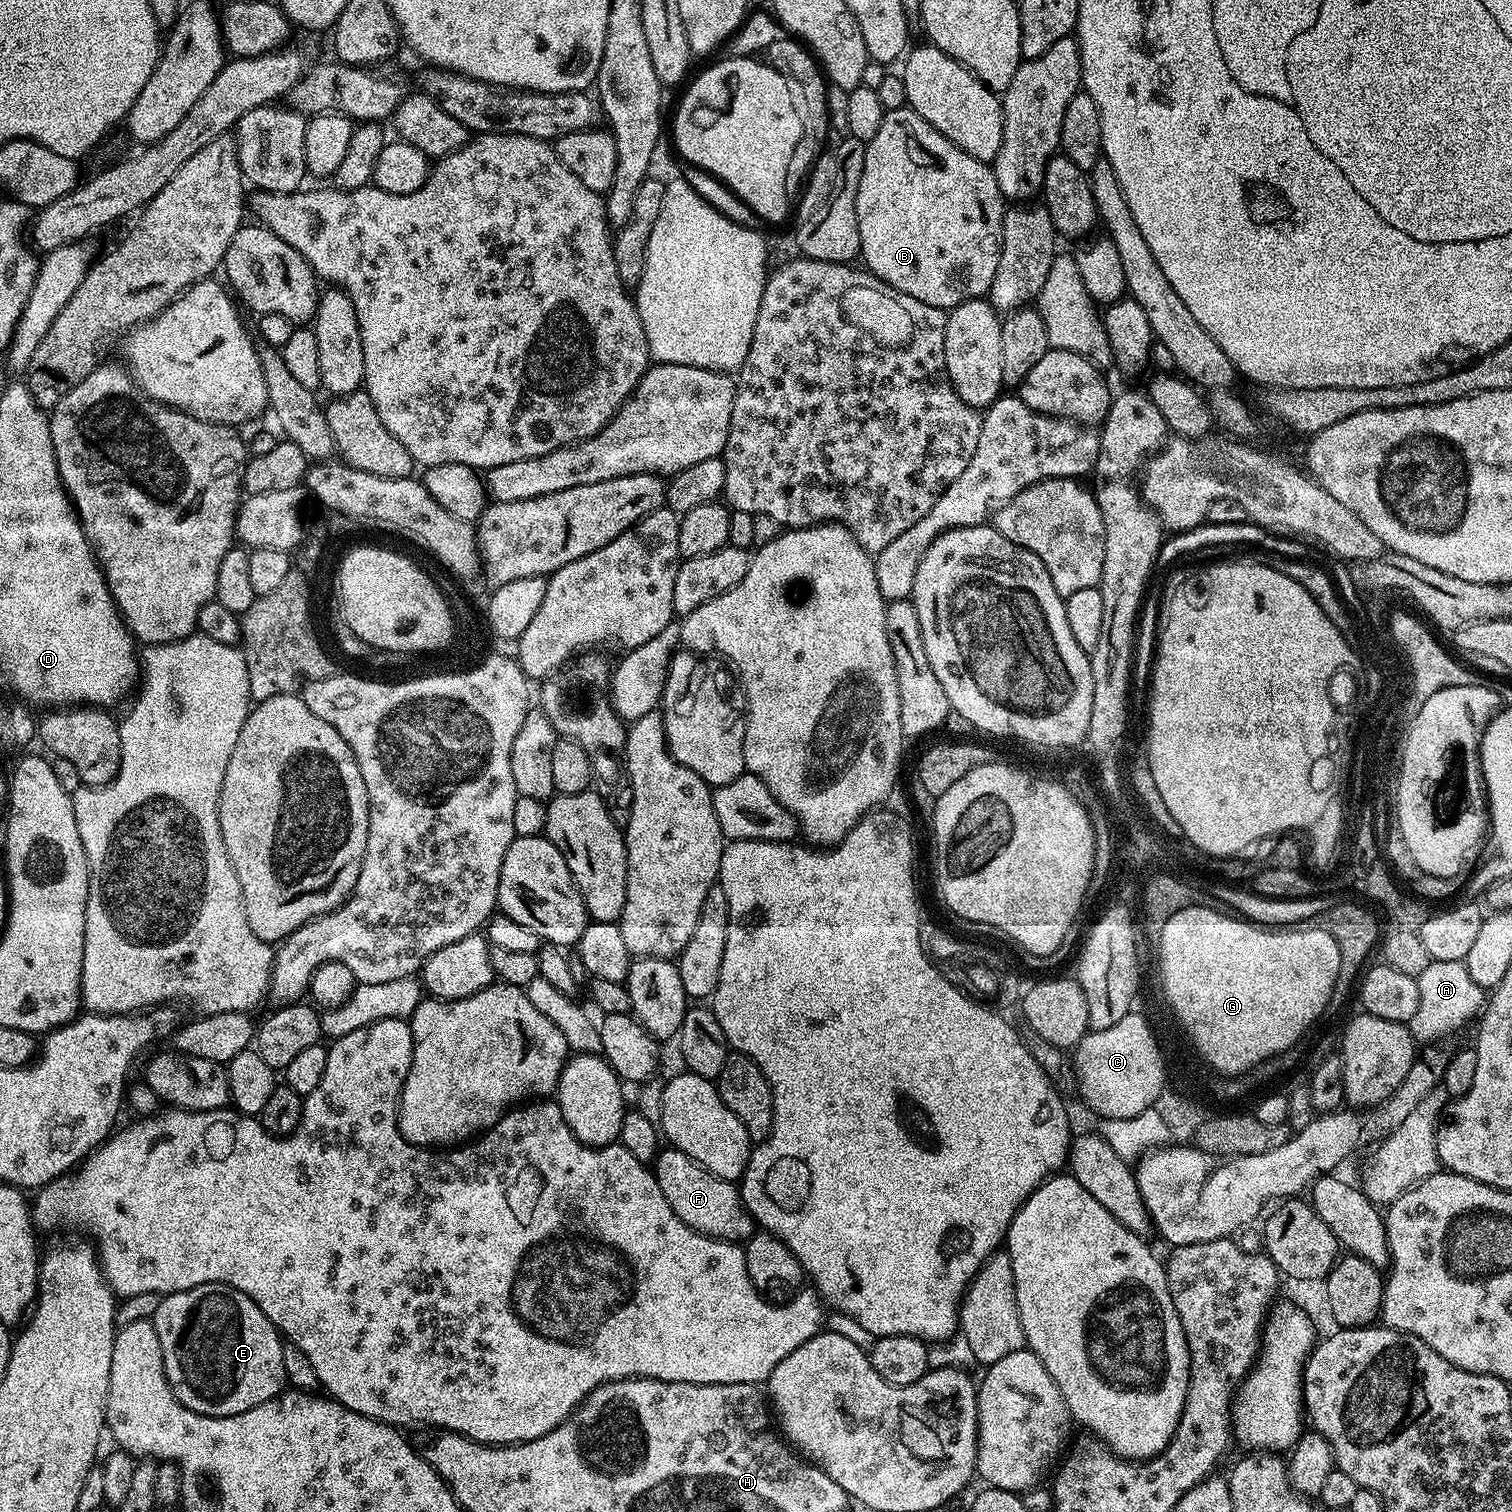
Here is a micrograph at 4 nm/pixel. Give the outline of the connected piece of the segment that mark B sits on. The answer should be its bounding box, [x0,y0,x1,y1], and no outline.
[856,106,1006,310]

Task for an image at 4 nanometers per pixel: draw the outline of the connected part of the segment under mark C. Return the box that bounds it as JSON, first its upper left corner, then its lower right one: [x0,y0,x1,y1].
[1074,1010,1166,1118]

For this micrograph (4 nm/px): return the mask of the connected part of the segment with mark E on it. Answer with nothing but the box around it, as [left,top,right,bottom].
[150,1284,286,1416]

